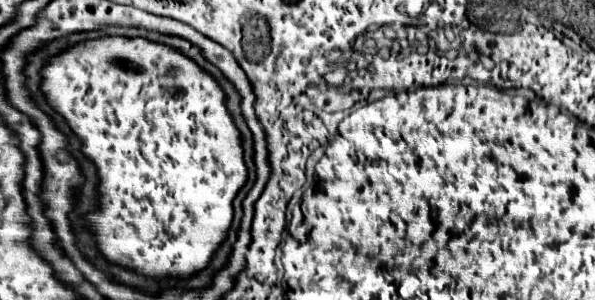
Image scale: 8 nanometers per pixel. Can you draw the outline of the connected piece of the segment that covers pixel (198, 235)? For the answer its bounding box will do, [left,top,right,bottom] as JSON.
[42,37,246,277]

